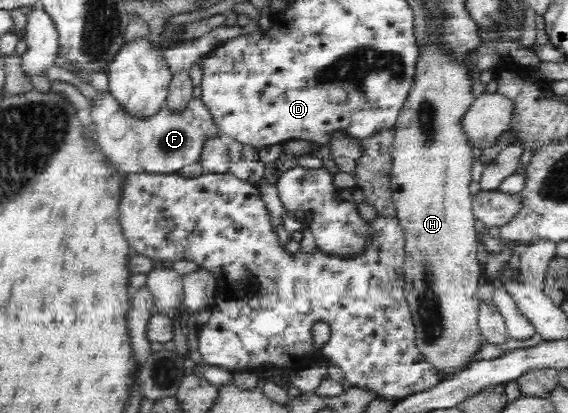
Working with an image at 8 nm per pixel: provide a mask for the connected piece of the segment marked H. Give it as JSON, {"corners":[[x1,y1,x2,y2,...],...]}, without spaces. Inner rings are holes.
{"corners":[[439,44,439,48,423,48,421,50,421,56,417,60,417,70,414,76,415,82,411,86,411,92,409,98,407,98,403,109,399,113,398,119,393,126,394,129,394,142,392,146,392,172,390,178,390,187,392,190,392,199,396,208,396,218,399,221,399,225,403,227,403,234,405,237,405,252,406,258,404,259,404,281,405,290,407,295,407,303,409,309,411,309,412,321,415,323,416,328,416,348,419,349,420,354,424,357,424,360,430,362,434,366,435,373,438,374,439,380,441,380,441,374,443,372,455,372,461,373,461,366,468,364,473,360,473,356,477,354,479,350,479,344,481,344,482,334,477,322,477,314,479,311,480,296,477,290,477,284,479,284,479,263,475,257,477,252,477,238,475,237,475,228,473,227,474,212,472,211,472,198,469,186,471,186,471,172,472,165,476,159,476,153,471,148,470,142,467,141,467,135,463,133,463,127,461,126,463,114,467,112,467,108,474,102,474,98,471,94,471,78,469,78,469,72,455,60,447,58,447,54,443,54,443,48]]}

